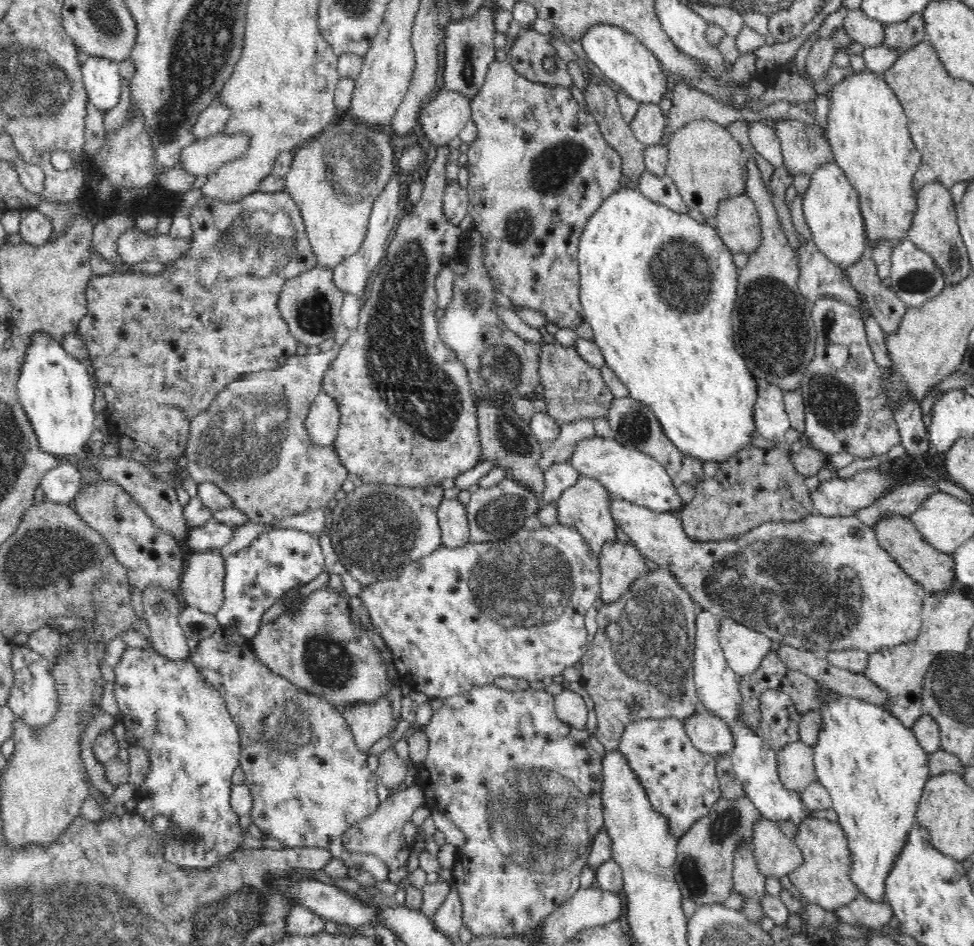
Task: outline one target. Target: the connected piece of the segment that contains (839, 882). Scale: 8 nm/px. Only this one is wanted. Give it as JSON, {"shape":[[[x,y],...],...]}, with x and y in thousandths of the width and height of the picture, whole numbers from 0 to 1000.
{"shape":[[[830,865],[818,877],[816,891],[824,903],[824,915],[810,925],[818,942],[831,956],[837,956],[850,963],[870,958],[884,945],[884,937],[876,929],[879,902],[871,892],[869,878],[861,868]]]}

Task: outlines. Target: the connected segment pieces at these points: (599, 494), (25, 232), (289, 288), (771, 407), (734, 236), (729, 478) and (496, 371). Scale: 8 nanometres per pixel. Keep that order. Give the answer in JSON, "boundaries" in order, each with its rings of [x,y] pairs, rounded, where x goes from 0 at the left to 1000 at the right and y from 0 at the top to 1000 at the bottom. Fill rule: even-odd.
{"boundaries":[[[[594,500],[591,507],[577,519],[572,529],[572,551],[589,554],[595,560],[595,563],[600,564],[600,568],[604,570],[608,581],[614,587],[618,574],[621,571],[632,568],[632,553],[627,536],[629,529],[630,524],[616,507],[612,506],[612,504]]],[[[23,222],[21,246],[25,256],[42,261],[51,256],[54,245],[55,230],[38,222]]],[[[325,278],[324,281],[292,296],[282,322],[296,351],[305,360],[316,366],[326,366],[337,357],[343,357],[347,345],[351,342],[351,316],[352,307],[345,301],[342,283]]],[[[790,406],[786,412],[779,412],[775,444],[777,458],[782,458],[784,462],[793,465],[804,464],[812,451],[806,431],[806,413],[803,410]]],[[[762,205],[743,212],[732,232],[737,240],[739,251],[752,265],[769,267],[780,260],[782,240],[776,214],[770,206]]],[[[773,473],[762,477],[751,488],[741,490],[732,504],[723,505],[714,512],[714,525],[701,535],[696,548],[702,561],[716,570],[754,568],[772,561],[790,550],[820,552],[838,543],[833,520],[825,506],[811,490],[805,477]],[[784,505],[791,514],[780,510]]],[[[489,239],[472,247],[469,273],[472,276],[472,285],[468,285],[463,302],[463,316],[456,325],[456,333],[449,340],[449,352],[452,359],[467,374],[467,377],[477,388],[482,408],[485,410],[485,420],[488,428],[505,426],[505,428],[526,428],[530,423],[544,423],[549,419],[549,412],[554,408],[552,395],[553,363],[538,358],[528,350],[524,350],[517,337],[512,334],[511,313],[509,313],[509,299],[501,290],[497,280],[497,271],[501,264],[501,251],[498,245]]]]}

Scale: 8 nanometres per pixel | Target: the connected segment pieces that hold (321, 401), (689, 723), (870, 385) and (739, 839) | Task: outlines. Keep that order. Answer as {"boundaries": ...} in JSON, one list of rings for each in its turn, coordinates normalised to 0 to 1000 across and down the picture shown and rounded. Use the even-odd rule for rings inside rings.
{"boundaries":[[[[326,416],[317,428],[312,442],[312,458],[318,470],[324,475],[341,473],[347,457],[347,438],[341,421]]],[[[714,753],[703,760],[704,773],[710,786],[721,797],[731,800],[751,798],[756,791],[756,777],[752,767],[727,753]]],[[[842,314],[834,319],[833,335],[838,348],[837,373],[829,385],[821,410],[826,428],[826,467],[849,482],[879,480],[892,484],[914,477],[924,469],[925,461],[919,440],[901,418],[903,388],[890,360],[884,332],[859,317]],[[850,364],[867,364],[871,368],[873,383],[869,389],[854,391],[848,385],[844,370]]],[[[766,838],[755,842],[739,840],[731,851],[727,860],[723,862],[698,888],[695,888],[694,912],[692,916],[693,930],[698,939],[701,950],[710,951],[716,958],[731,955],[742,956],[753,944],[755,927],[755,906],[760,897],[772,895],[774,877],[783,863],[774,852]]]]}

